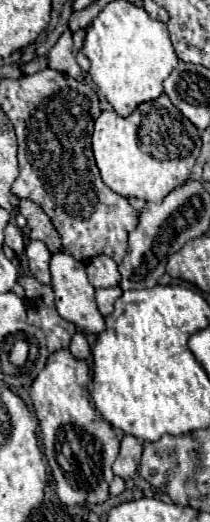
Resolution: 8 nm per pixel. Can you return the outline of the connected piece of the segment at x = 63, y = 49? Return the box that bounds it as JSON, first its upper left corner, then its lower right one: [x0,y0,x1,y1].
[48,31,84,81]

